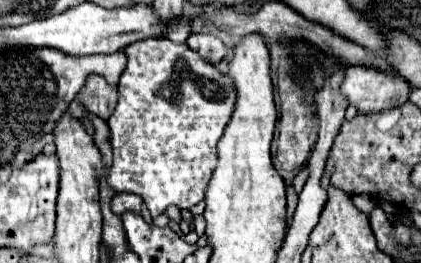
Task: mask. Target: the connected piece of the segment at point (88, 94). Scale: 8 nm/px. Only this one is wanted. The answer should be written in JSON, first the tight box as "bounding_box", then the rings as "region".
{"bounding_box":[79,75,119,121],"region":[[[89,75],[87,83],[79,93],[79,99],[85,109],[89,109],[91,113],[107,121],[109,115],[115,111],[119,91],[117,91],[117,85],[107,83],[103,75]]]}

